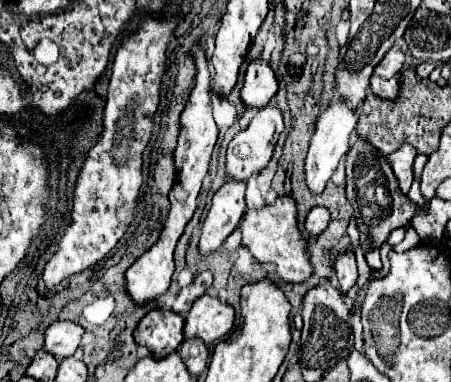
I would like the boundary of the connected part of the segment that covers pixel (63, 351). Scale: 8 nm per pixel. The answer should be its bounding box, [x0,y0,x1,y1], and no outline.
[44,321,84,361]

